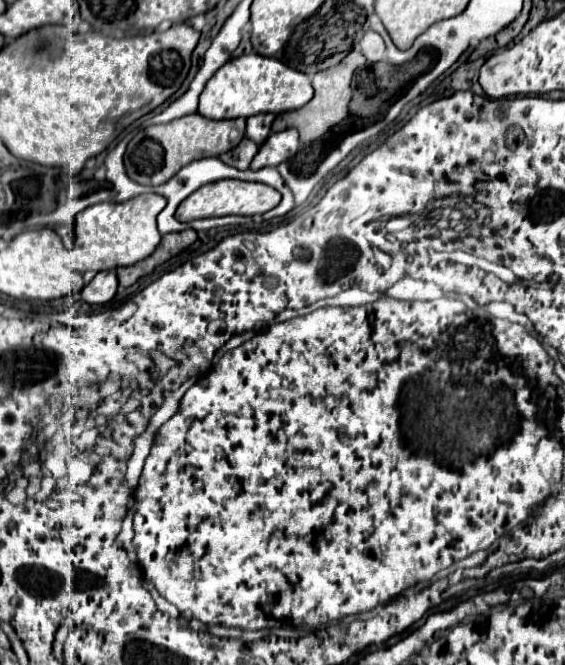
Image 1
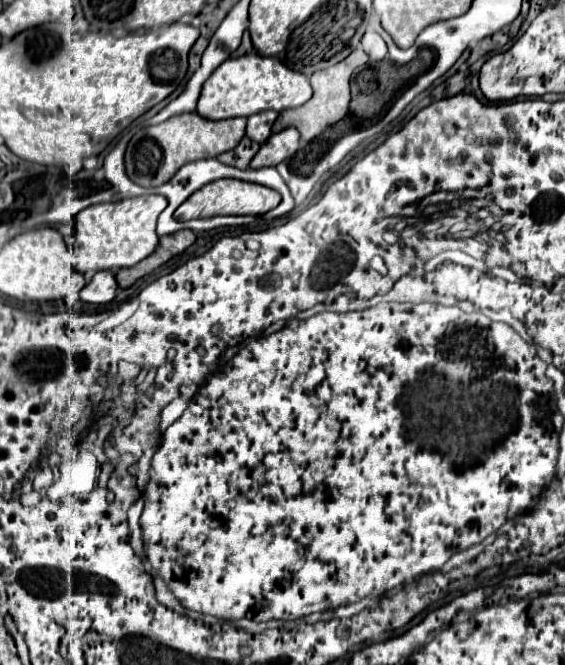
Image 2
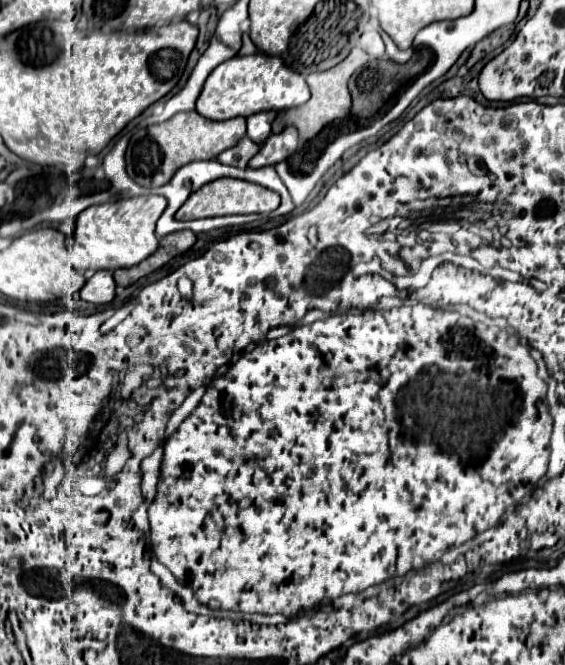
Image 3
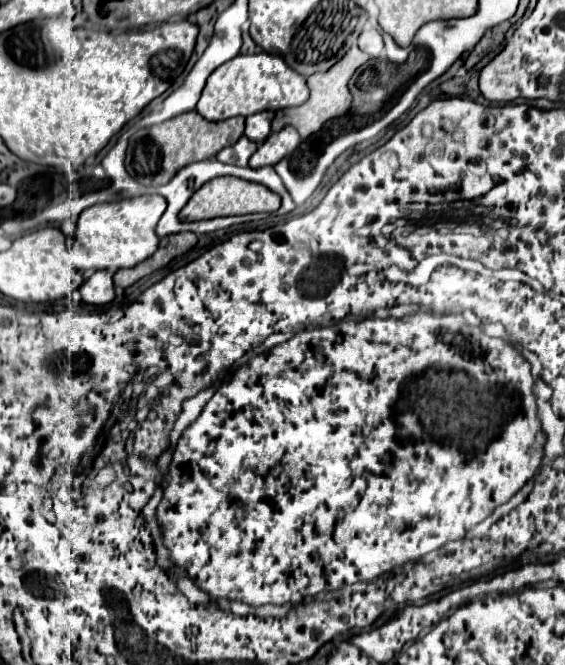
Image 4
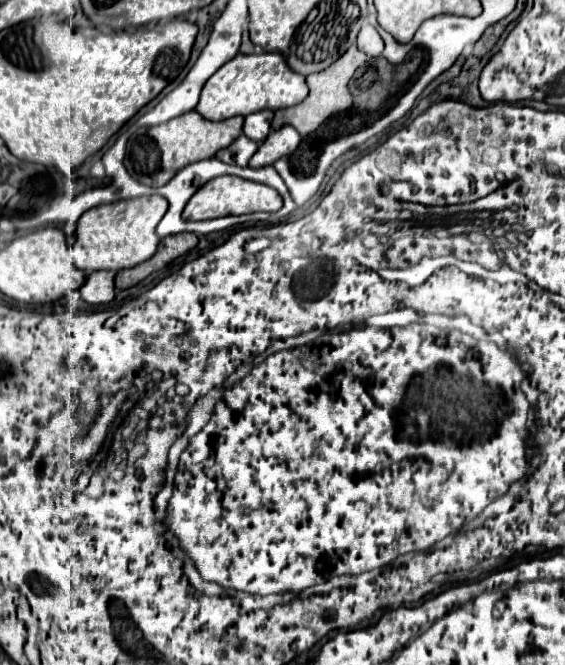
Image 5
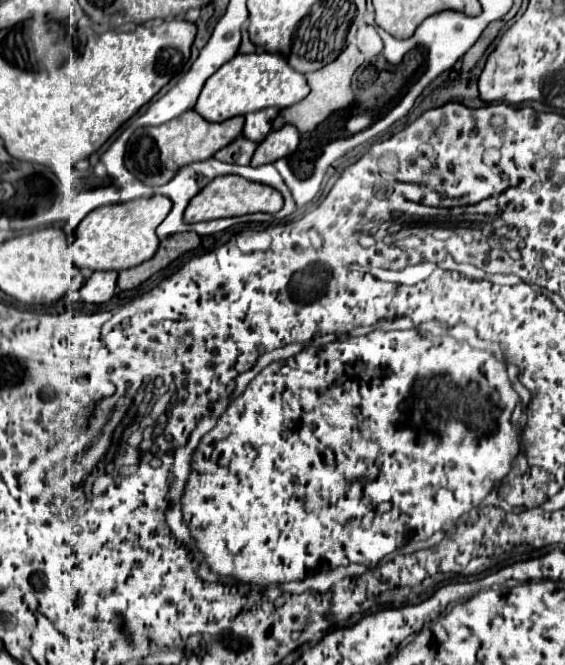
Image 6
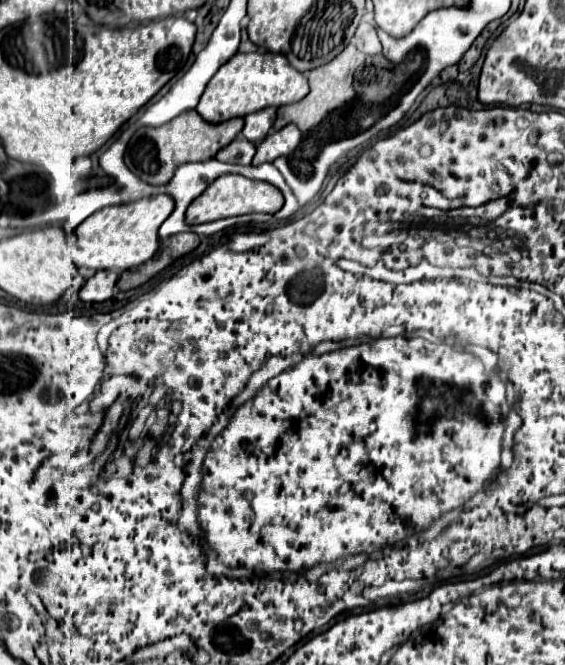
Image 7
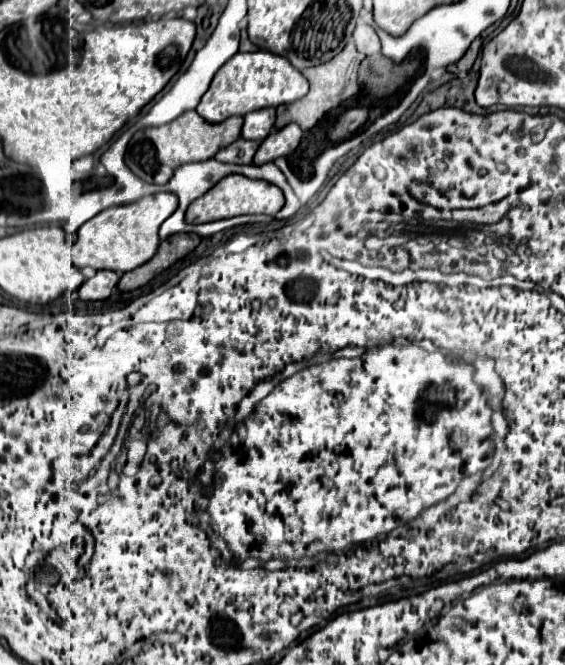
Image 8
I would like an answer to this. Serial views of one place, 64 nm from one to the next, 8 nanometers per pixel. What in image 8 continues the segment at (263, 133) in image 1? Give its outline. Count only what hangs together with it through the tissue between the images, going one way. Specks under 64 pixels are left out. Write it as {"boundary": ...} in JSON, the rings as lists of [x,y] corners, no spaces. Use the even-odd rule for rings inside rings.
{"boundary":[[[256,110],[254,114],[246,114],[242,126],[242,138],[262,142],[270,134],[274,120],[276,120],[276,110]]]}

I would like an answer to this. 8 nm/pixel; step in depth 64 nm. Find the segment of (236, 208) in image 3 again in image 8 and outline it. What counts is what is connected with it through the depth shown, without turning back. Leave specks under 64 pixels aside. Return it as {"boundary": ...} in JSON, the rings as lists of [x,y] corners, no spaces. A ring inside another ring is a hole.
{"boundary":[[[232,174],[222,178],[214,188],[210,188],[202,198],[196,198],[186,210],[186,222],[206,224],[222,218],[234,218],[240,214],[276,214],[284,206],[284,194],[278,186],[266,180],[250,180],[242,174]]]}

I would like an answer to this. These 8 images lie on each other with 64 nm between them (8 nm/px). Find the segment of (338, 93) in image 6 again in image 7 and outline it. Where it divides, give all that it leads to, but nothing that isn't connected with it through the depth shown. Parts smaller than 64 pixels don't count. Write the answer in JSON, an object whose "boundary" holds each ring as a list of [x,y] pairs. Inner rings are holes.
{"boundary":[[[348,44],[332,62],[328,62],[326,66],[318,66],[314,70],[308,70],[304,72],[304,76],[308,78],[310,82],[310,92],[306,98],[302,98],[302,102],[296,102],[294,106],[282,106],[278,108],[278,116],[276,116],[276,122],[274,122],[274,130],[280,130],[282,126],[286,124],[296,124],[302,132],[308,132],[310,128],[314,128],[316,124],[322,122],[322,118],[332,112],[334,108],[346,104],[348,100],[354,98],[354,86],[352,86],[352,80],[354,80],[354,72],[356,68],[364,62],[364,54],[356,50],[356,46]]]}

